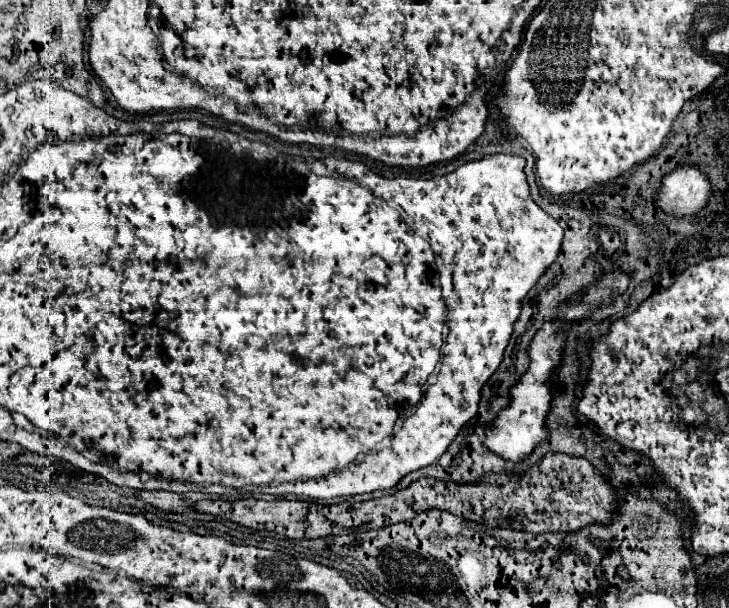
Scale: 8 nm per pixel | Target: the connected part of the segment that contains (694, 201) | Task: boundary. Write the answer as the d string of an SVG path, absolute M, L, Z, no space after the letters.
M682 167L664 177L660 207L678 217L694 215L706 205L710 193L712 185L702 171L696 167Z

